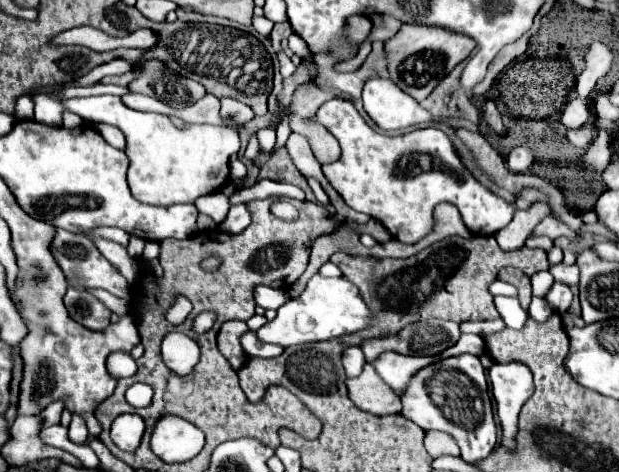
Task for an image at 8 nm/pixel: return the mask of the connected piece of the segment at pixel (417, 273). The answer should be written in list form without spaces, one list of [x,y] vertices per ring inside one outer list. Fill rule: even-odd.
[[[459,236],[445,238],[421,250],[421,254],[405,260],[359,258],[339,252],[333,254],[331,262],[337,264],[343,270],[343,276],[361,290],[361,296],[375,314],[373,326],[359,332],[359,336],[365,336],[365,340],[375,336],[393,336],[407,324],[427,318],[443,318],[457,324],[467,320],[493,320],[497,318],[497,308],[493,304],[489,284],[497,280],[497,274],[499,280],[517,286],[519,302],[527,310],[531,302],[531,284],[527,276],[549,268],[545,250],[531,250],[523,246],[519,250],[505,252],[499,248],[493,236],[475,236],[471,240]],[[503,266],[515,266],[521,272],[515,268],[501,270]]]

